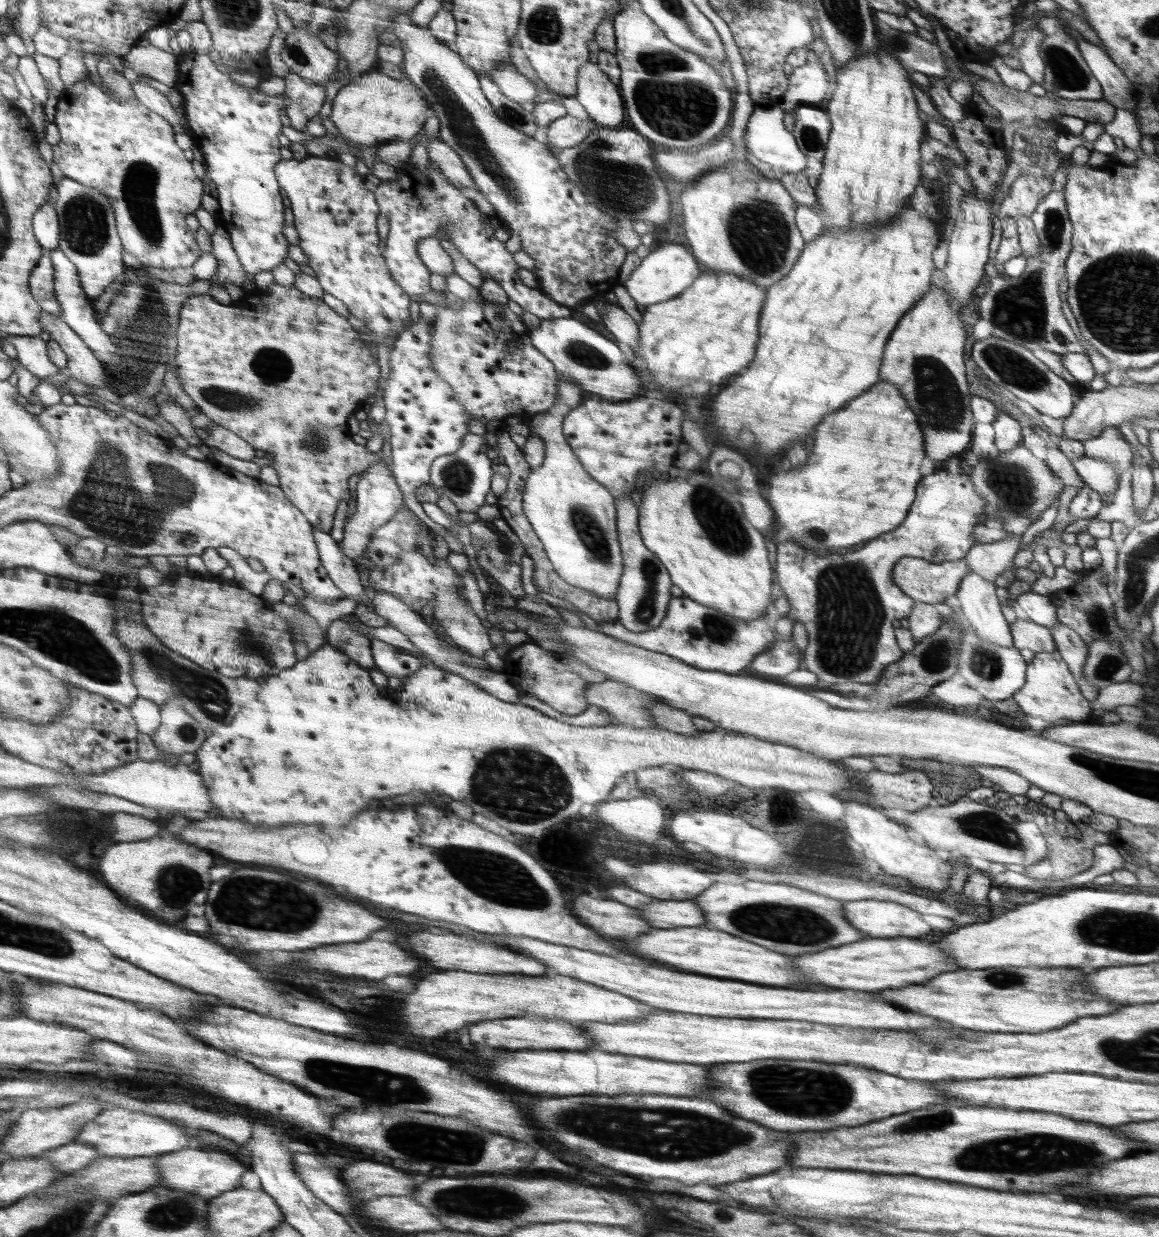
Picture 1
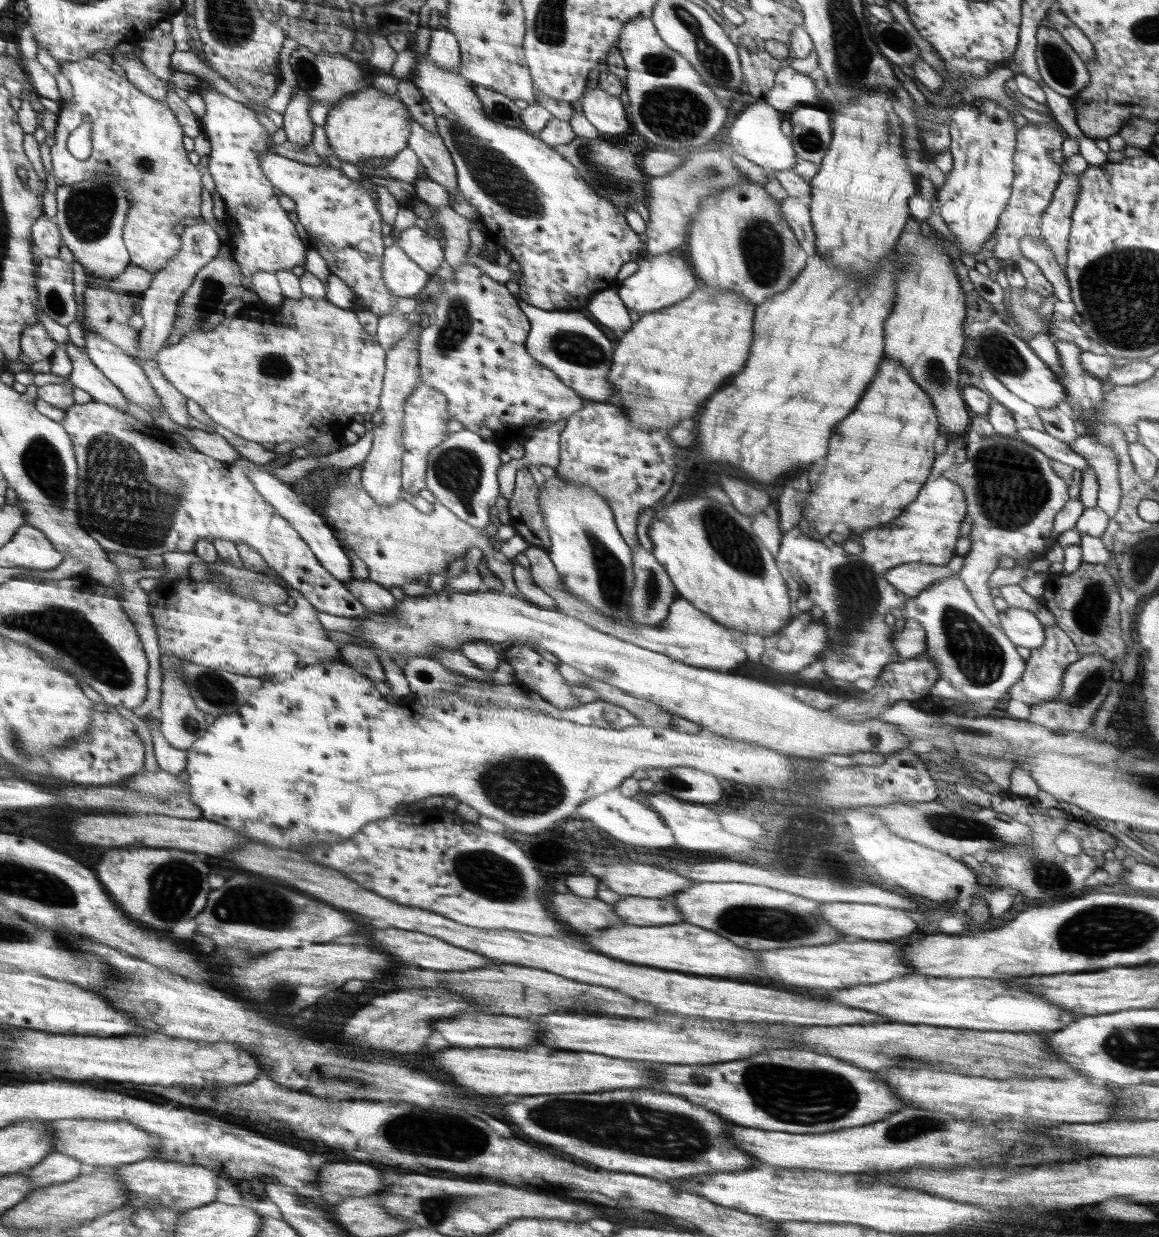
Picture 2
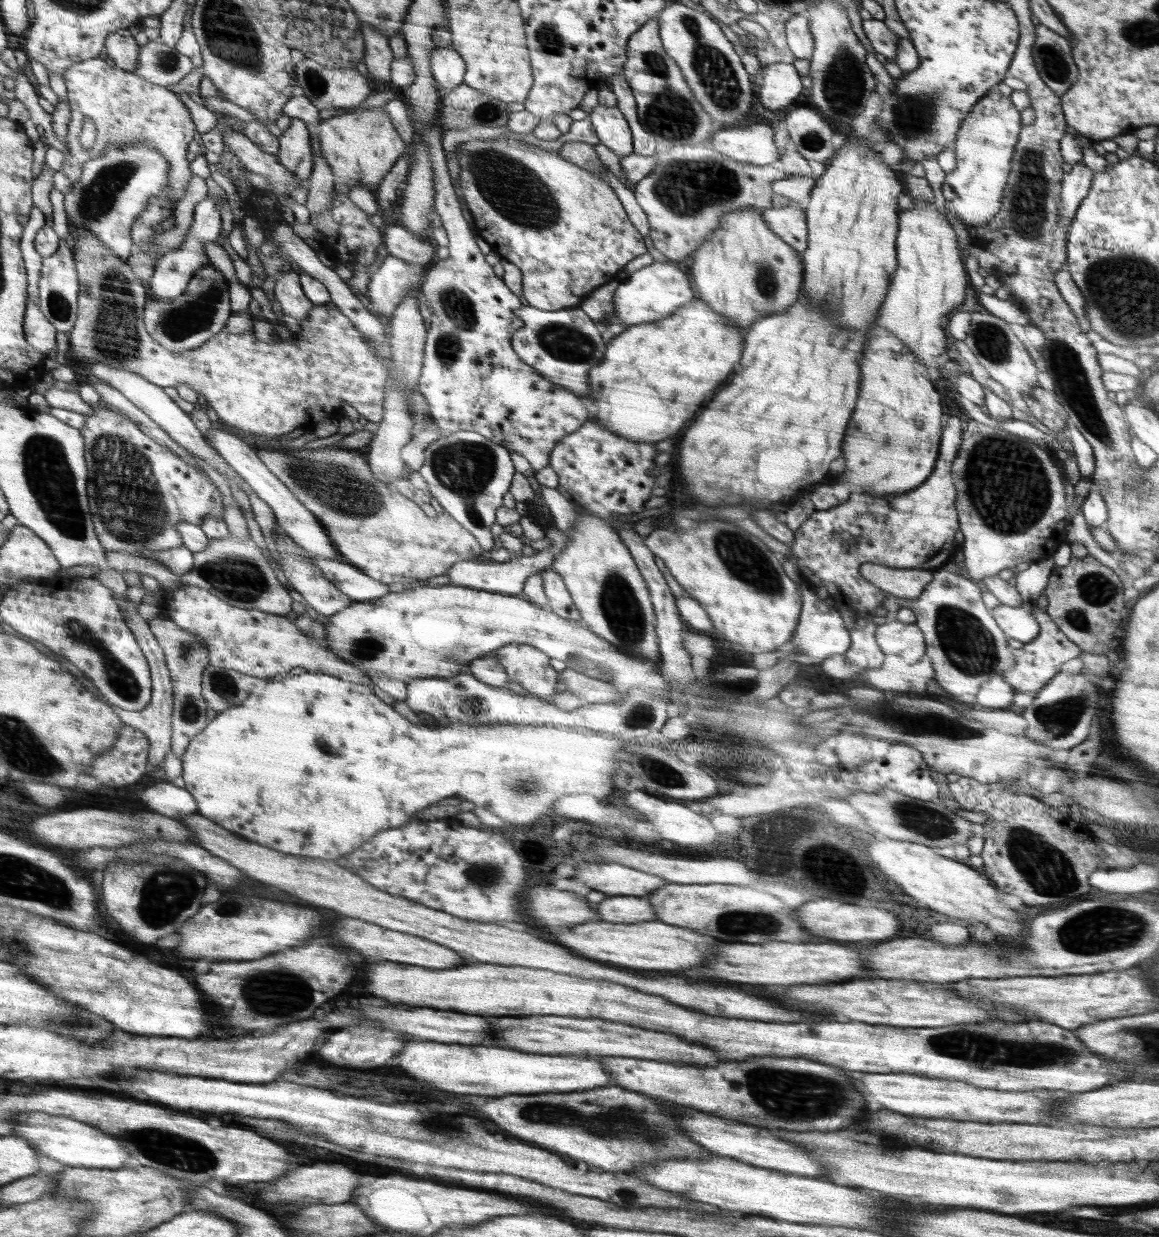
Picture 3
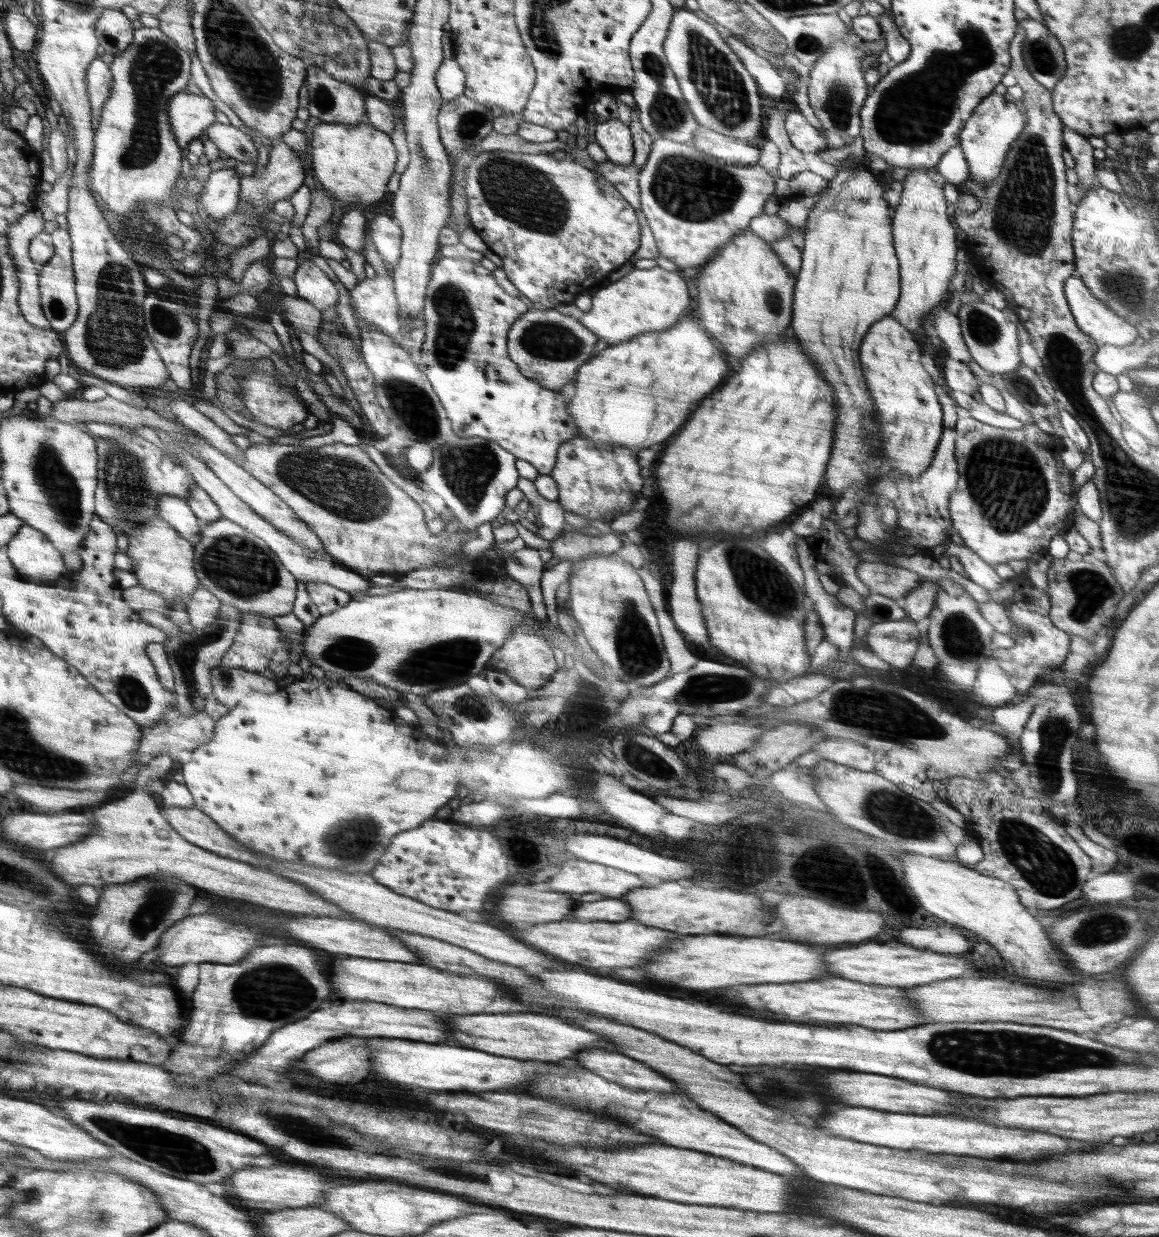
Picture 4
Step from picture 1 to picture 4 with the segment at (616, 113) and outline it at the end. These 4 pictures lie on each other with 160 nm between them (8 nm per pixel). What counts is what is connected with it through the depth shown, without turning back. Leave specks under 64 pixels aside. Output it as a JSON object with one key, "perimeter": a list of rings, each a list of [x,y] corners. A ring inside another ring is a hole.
{"perimeter":[[[620,119],[599,120],[596,125],[595,142],[604,149],[607,161],[616,165],[632,165],[632,136],[630,128],[624,126]]]}

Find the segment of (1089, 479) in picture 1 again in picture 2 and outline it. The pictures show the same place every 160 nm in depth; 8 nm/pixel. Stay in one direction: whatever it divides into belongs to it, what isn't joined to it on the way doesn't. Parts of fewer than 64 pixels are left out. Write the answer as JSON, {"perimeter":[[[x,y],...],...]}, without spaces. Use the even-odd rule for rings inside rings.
{"perimeter":[[[1023,426],[1022,429],[1018,429],[1017,431],[1020,440],[1028,442],[1030,446],[1036,448],[1040,453],[1044,453],[1058,462],[1072,466],[1081,472],[1086,467],[1090,467],[1088,461],[1083,456],[1072,451],[1068,445],[1050,436],[1047,432],[1042,432],[1028,426]]]}

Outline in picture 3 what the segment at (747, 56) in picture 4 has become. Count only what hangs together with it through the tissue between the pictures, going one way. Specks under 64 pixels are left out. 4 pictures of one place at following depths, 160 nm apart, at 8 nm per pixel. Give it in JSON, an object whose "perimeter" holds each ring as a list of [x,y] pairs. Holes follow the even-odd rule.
{"perimeter":[[[770,63],[761,66],[760,74],[763,78],[760,100],[766,108],[784,108],[805,92],[794,64]]]}

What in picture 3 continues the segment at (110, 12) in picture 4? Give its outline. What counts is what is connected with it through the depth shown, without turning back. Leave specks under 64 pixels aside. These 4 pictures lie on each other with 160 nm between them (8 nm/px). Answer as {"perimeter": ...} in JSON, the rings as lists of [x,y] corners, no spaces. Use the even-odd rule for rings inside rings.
{"perimeter":[[[128,28],[115,30],[105,43],[106,54],[114,60],[116,67],[133,73],[139,60],[139,47]]]}

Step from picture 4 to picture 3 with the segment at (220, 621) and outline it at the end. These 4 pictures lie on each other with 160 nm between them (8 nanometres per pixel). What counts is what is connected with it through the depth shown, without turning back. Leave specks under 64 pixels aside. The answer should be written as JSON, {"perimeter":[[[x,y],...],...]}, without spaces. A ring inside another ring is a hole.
{"perimeter":[[[159,616],[149,620],[149,629],[156,637],[156,641],[162,648],[166,668],[171,678],[173,688],[173,713],[171,716],[171,751],[176,756],[182,756],[191,740],[199,735],[207,726],[206,711],[207,700],[203,696],[203,673],[209,664],[208,650],[206,644],[196,640],[197,636],[186,628],[180,628],[175,621]]]}

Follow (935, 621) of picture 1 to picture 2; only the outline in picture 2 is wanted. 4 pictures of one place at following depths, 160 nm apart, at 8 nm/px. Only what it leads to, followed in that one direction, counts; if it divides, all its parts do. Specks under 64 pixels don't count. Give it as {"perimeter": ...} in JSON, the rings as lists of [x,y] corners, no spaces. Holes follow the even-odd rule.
{"perimeter":[[[908,618],[904,628],[892,636],[894,649],[898,650],[900,660],[918,658],[926,649],[926,631],[914,620]]]}

